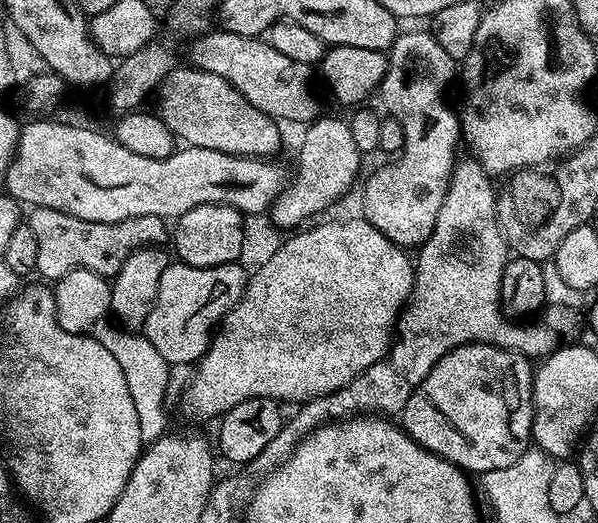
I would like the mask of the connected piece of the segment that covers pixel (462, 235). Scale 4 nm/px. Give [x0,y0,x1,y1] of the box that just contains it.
[252,157,559,473]

